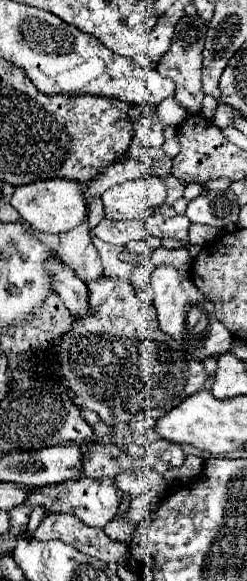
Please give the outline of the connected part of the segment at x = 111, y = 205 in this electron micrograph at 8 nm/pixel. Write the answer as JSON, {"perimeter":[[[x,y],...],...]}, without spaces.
{"perimeter":[[[159,176],[135,178],[117,184],[101,196],[105,206],[105,218],[109,220],[145,220],[165,204],[165,198],[167,186]]]}

